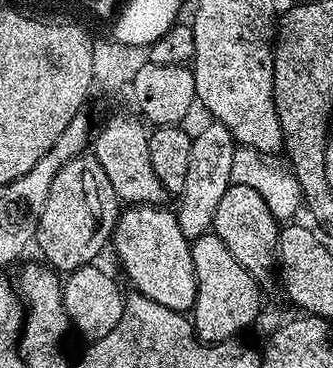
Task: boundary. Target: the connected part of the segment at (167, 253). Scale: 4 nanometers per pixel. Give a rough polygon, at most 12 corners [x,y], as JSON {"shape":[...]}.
{"shape":[[132,204],[110,239],[131,289],[191,311],[190,239],[175,213]]}

